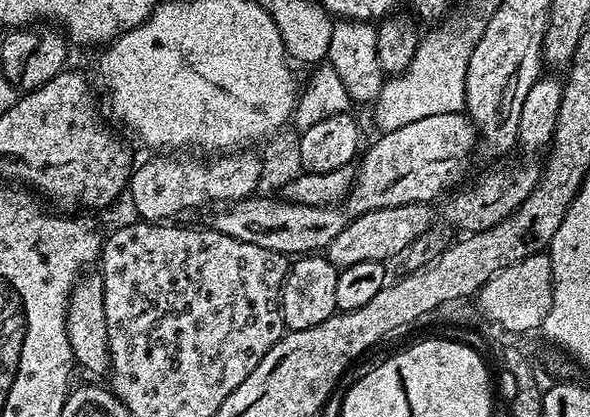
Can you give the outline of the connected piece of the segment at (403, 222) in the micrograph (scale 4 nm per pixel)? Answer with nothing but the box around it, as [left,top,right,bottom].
[327,204,433,270]

